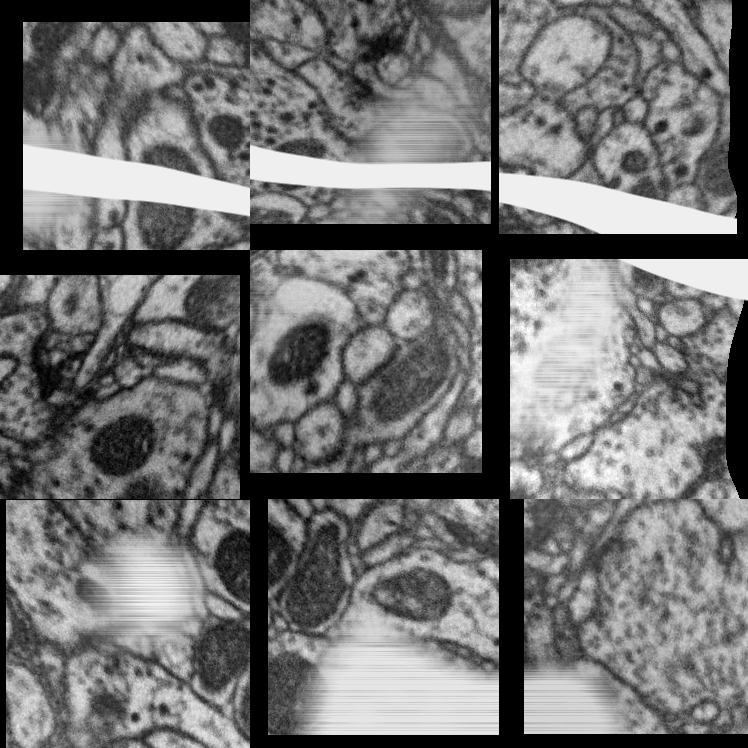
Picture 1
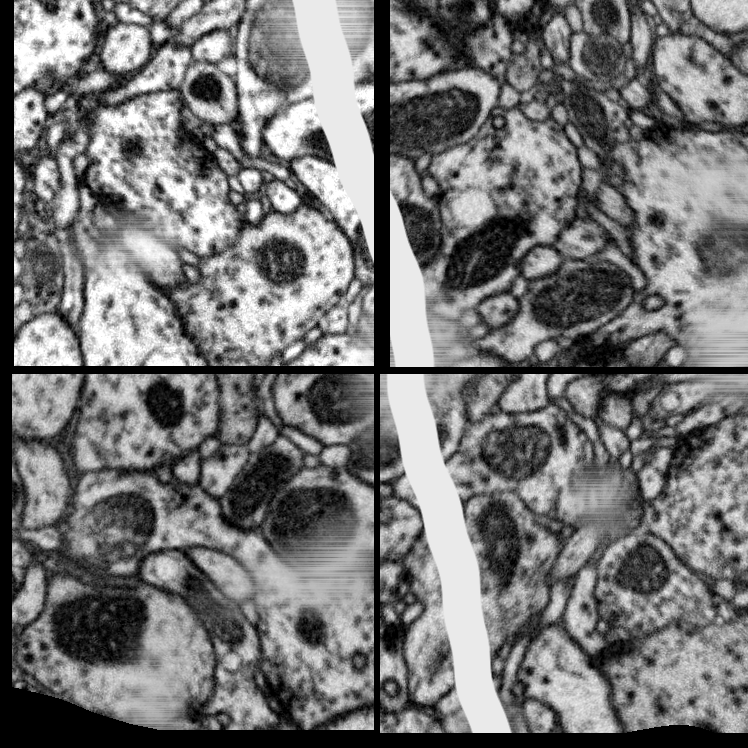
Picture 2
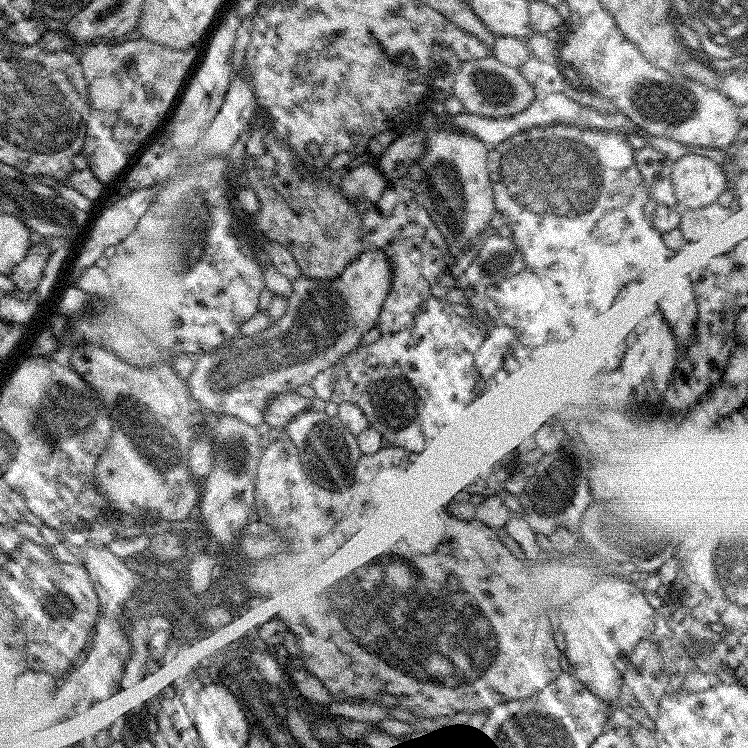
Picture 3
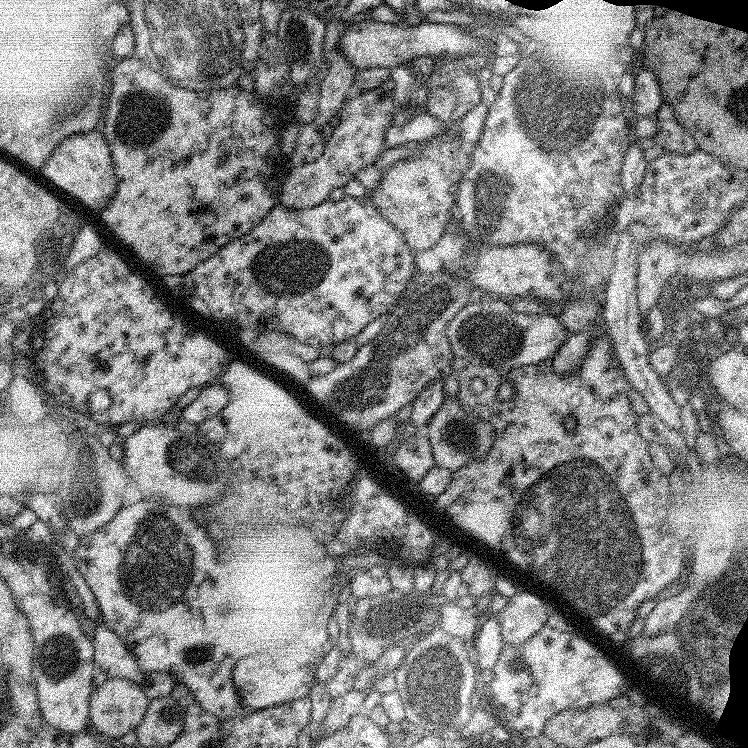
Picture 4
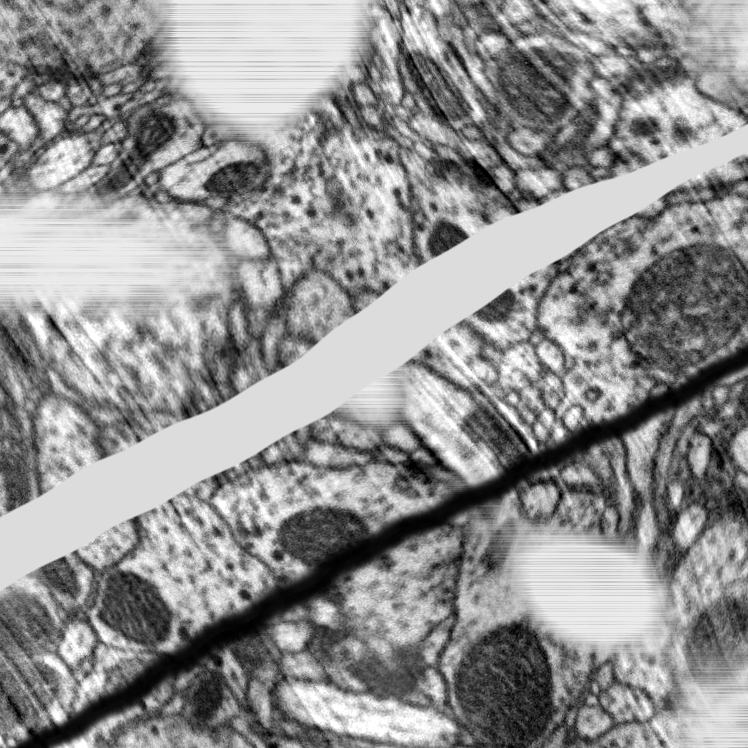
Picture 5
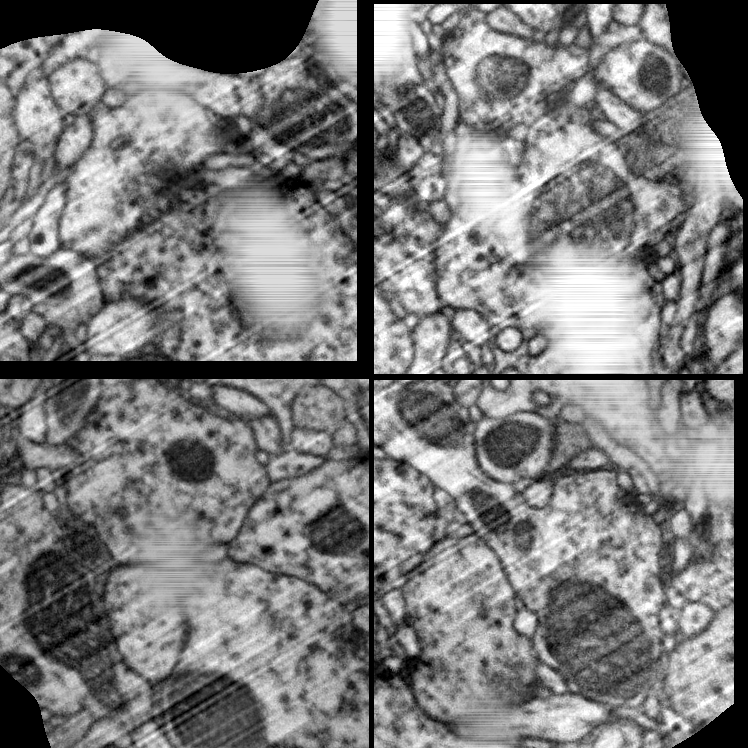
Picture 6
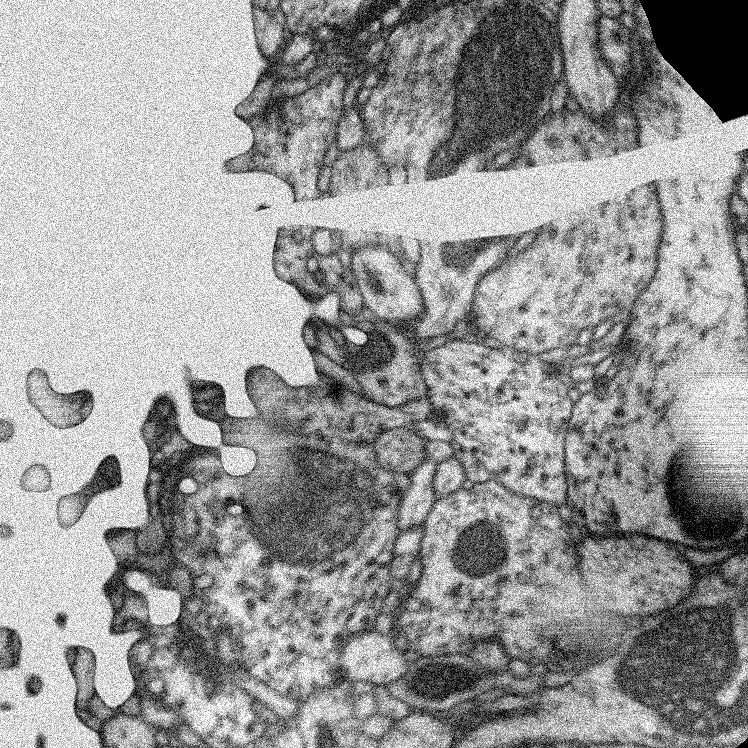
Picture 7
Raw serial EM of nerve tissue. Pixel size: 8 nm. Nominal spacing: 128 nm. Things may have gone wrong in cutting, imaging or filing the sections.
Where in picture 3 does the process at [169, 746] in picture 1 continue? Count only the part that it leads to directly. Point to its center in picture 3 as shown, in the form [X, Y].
[5, 240]

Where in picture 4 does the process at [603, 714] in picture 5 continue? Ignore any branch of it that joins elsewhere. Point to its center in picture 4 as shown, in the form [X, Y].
[647, 98]

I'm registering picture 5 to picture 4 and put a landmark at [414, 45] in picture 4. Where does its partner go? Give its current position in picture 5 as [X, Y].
[335, 710]

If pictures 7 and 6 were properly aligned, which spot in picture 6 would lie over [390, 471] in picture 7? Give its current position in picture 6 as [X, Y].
[299, 394]

